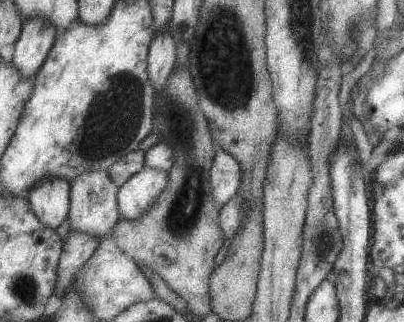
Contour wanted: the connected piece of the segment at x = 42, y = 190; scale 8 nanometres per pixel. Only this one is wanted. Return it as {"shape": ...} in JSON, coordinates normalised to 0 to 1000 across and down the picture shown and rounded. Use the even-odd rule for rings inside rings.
{"shape":[[[111,550],[67,593],[64,618],[111,705],[141,711],[168,677],[171,606],[173,571],[156,550]]]}

